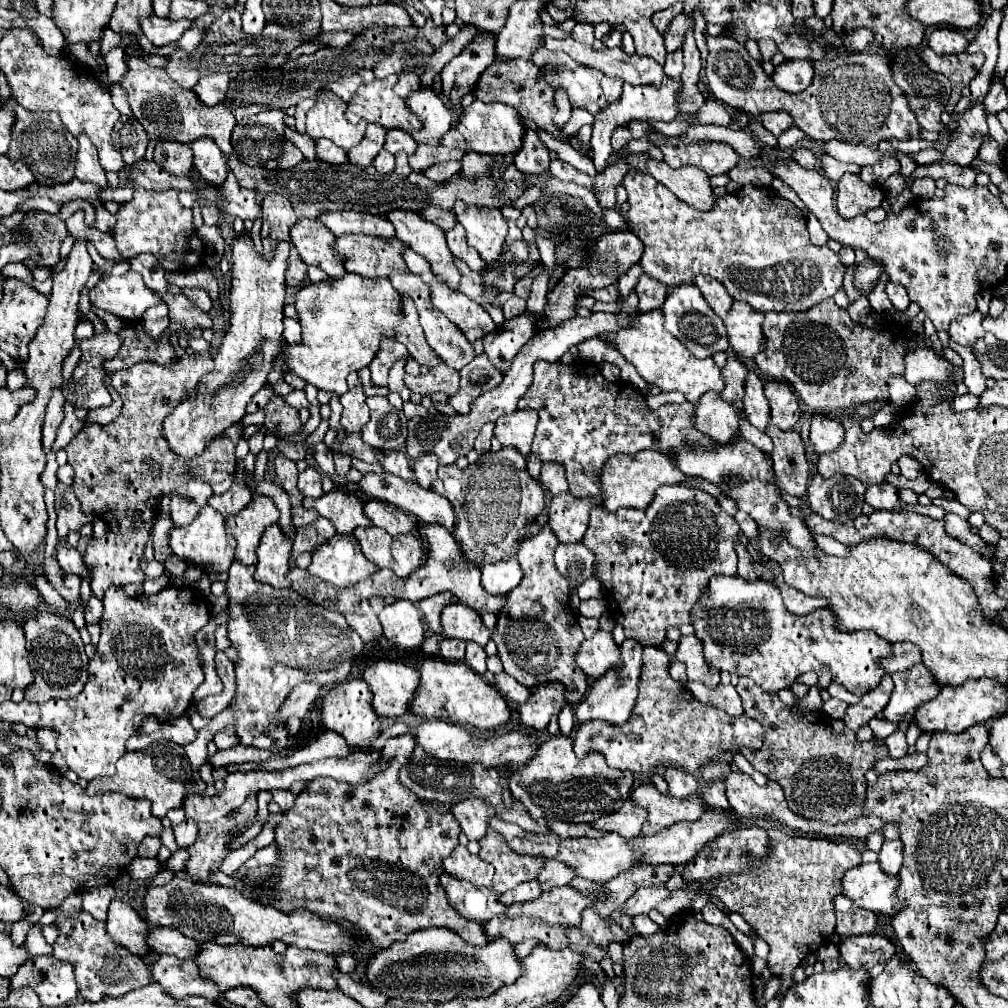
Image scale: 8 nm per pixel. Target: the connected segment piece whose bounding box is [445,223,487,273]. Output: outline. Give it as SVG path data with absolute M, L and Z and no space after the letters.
M457 223L451 231L447 231L445 237L447 237L447 245L451 247L451 253L457 259L461 259L463 263L467 263L471 271L483 273L483 269L487 269L487 263L483 263L483 259L479 257L479 253L477 251L471 251L471 247L467 245L465 229L463 229L461 223Z

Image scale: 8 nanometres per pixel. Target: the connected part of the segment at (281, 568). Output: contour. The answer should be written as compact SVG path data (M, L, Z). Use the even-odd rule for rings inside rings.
M269 525L257 549L259 563L255 569L255 579L259 583L267 583L273 587L289 587L287 571L291 549L293 541L283 533L283 529L279 525Z

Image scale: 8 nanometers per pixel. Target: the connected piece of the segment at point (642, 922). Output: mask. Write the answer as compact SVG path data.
M639 915L639 917L635 917L635 919L633 919L633 925L635 925L637 933L643 935L643 937L649 937L649 935L661 933L661 927L655 925L647 915Z

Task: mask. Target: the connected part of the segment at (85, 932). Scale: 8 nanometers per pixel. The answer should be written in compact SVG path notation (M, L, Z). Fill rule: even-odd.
M83 911L77 919L59 917L55 923L59 927L59 937L53 945L53 953L57 955L57 959L71 961L71 965L75 967L79 991L85 1001L101 1001L107 997L117 999L153 981L149 965L139 955L133 955L125 947L119 947L107 935L103 921L97 921Z

